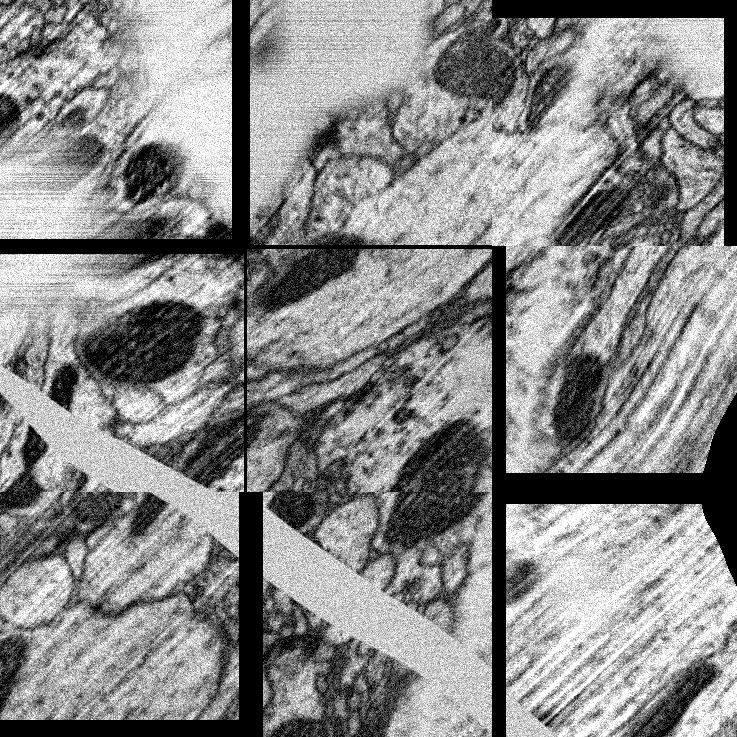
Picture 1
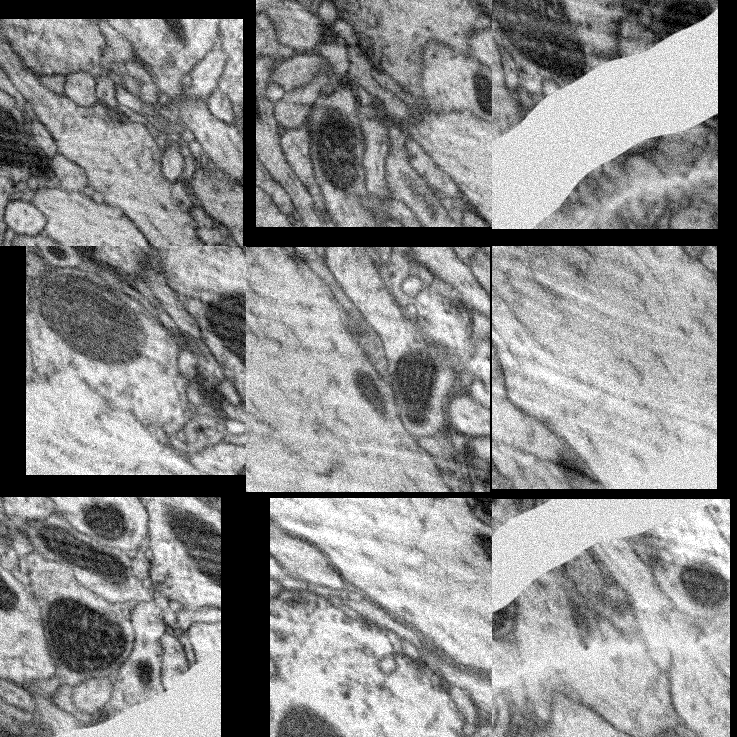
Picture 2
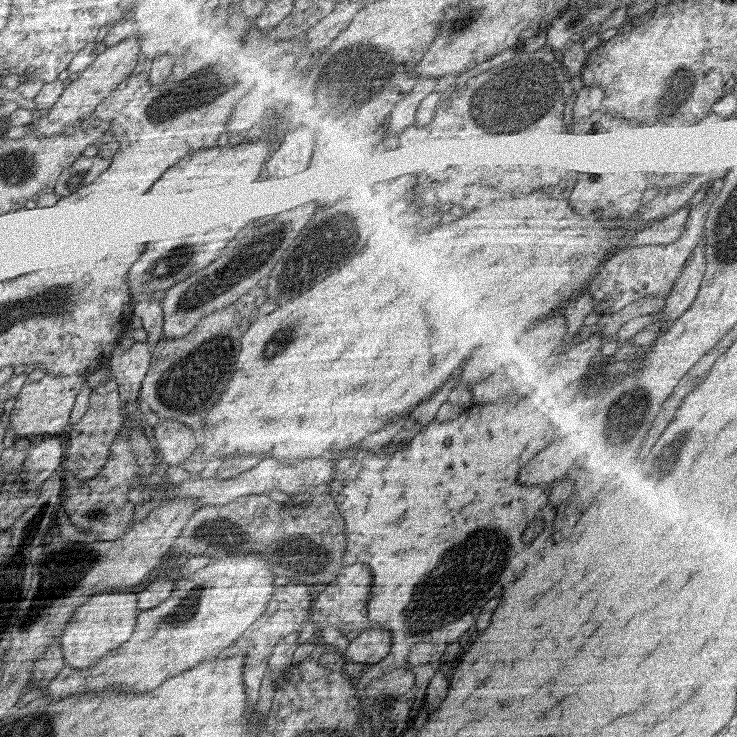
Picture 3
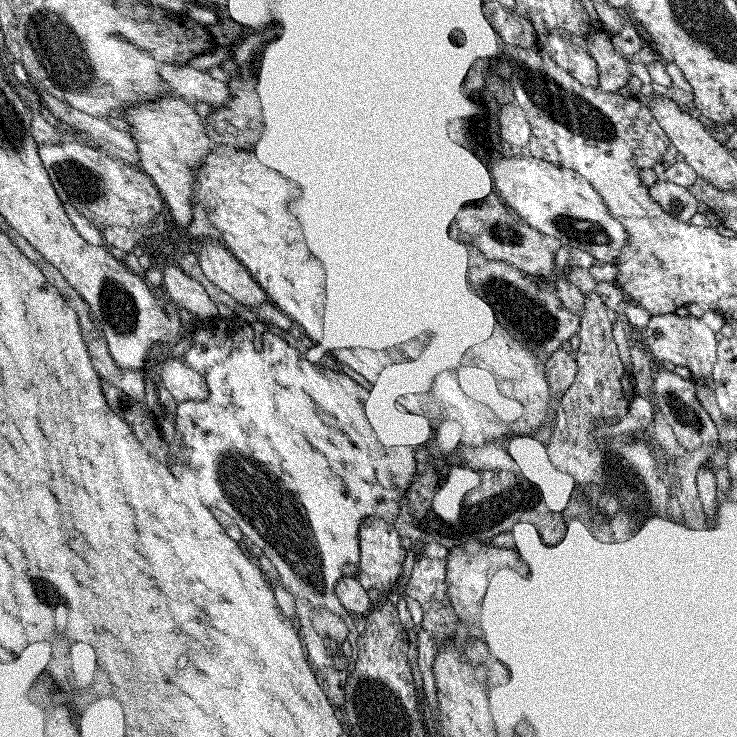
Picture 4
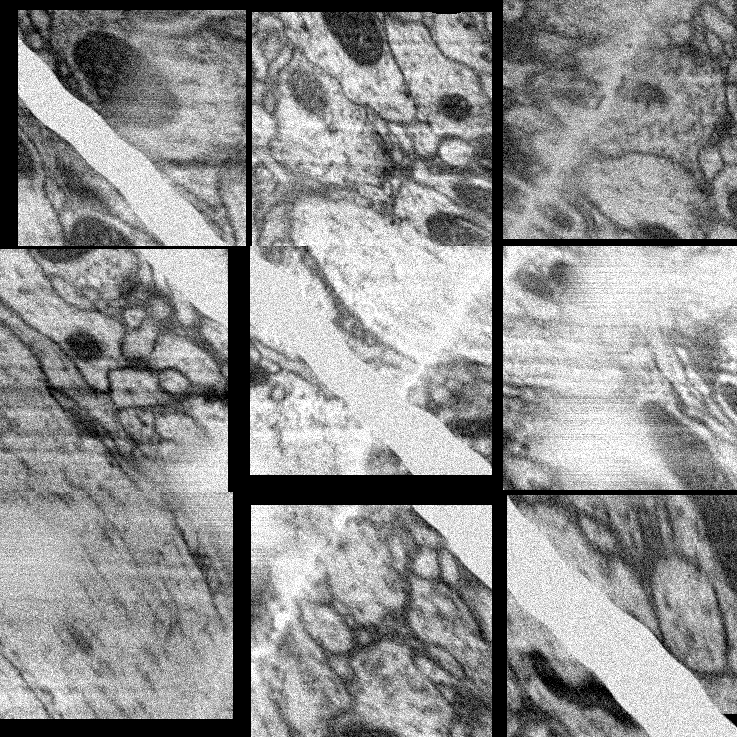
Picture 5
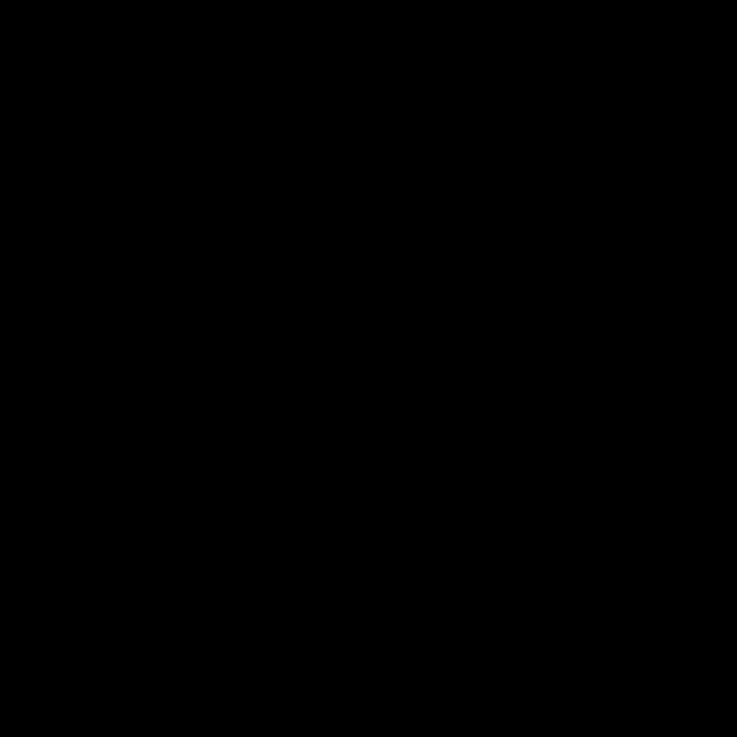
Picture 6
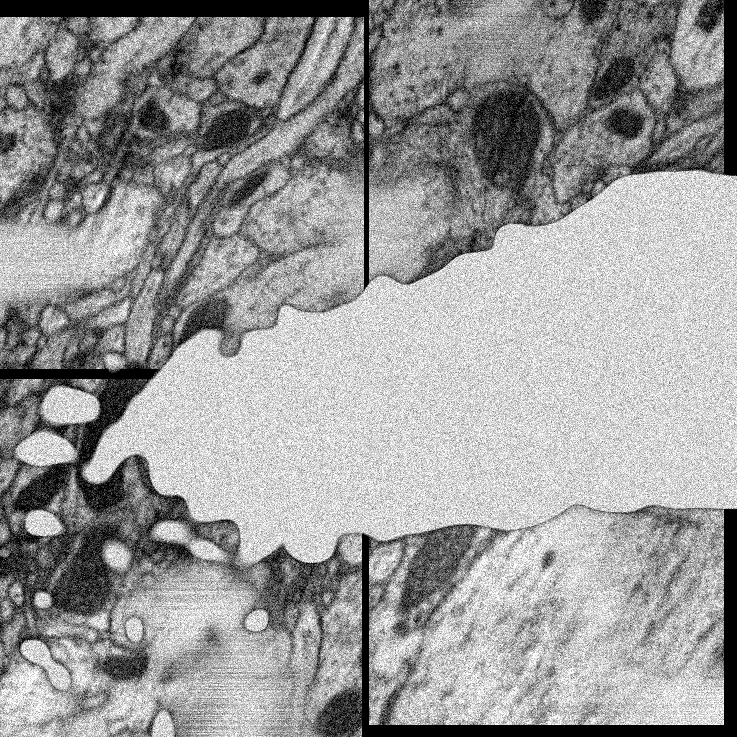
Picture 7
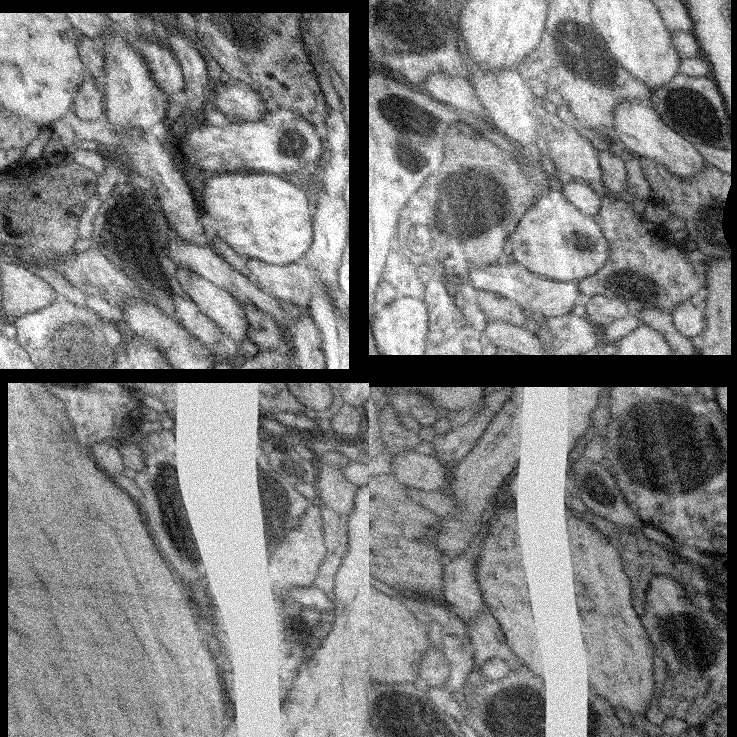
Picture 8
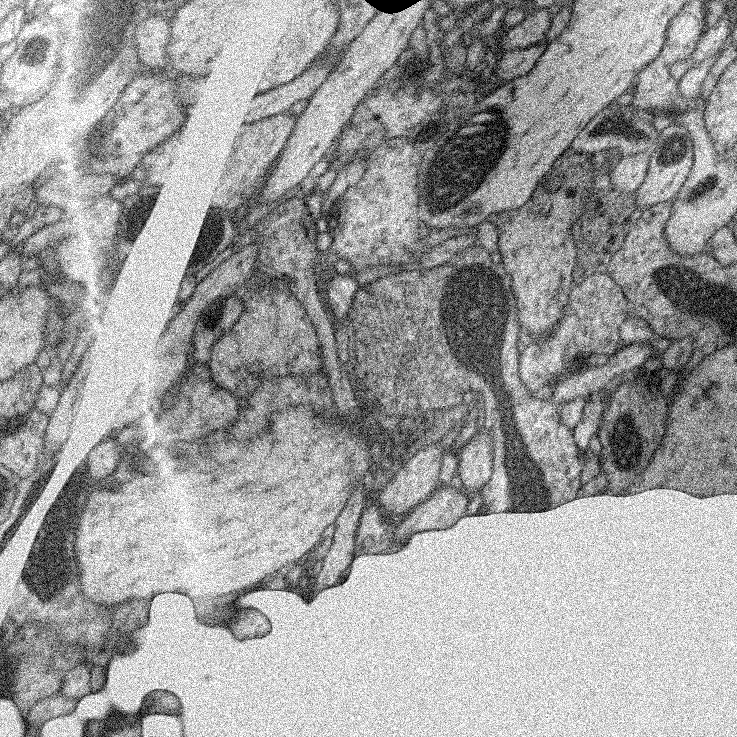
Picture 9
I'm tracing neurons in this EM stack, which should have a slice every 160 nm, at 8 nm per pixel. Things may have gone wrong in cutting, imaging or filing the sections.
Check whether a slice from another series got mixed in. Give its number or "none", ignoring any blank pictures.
8

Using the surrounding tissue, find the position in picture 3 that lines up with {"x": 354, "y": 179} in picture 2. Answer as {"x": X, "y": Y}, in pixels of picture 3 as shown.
{"x": 734, "y": 255}

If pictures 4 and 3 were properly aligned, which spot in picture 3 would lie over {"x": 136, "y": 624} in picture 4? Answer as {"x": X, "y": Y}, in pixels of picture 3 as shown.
{"x": 548, "y": 735}

